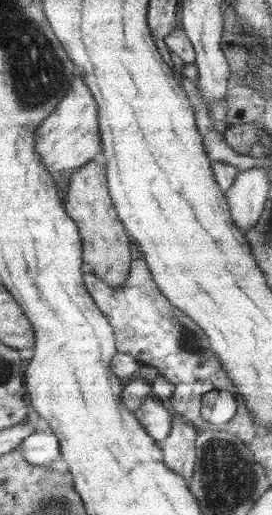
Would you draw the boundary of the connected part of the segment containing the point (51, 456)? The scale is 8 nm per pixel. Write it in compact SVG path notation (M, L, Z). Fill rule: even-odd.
M50 427L42 431L35 431L19 443L23 448L23 456L29 464L34 466L48 467L61 455L59 438Z

